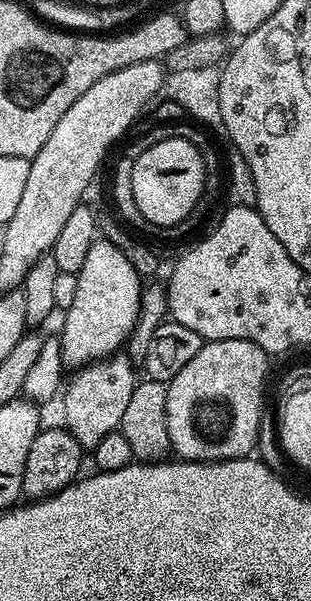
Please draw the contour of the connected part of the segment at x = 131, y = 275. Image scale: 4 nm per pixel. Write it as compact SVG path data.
M98 238L87 249L87 258L75 276L77 288L65 311L65 324L59 330L61 360L77 369L86 363L106 358L118 350L133 333L141 304L143 279L127 257L106 238Z

